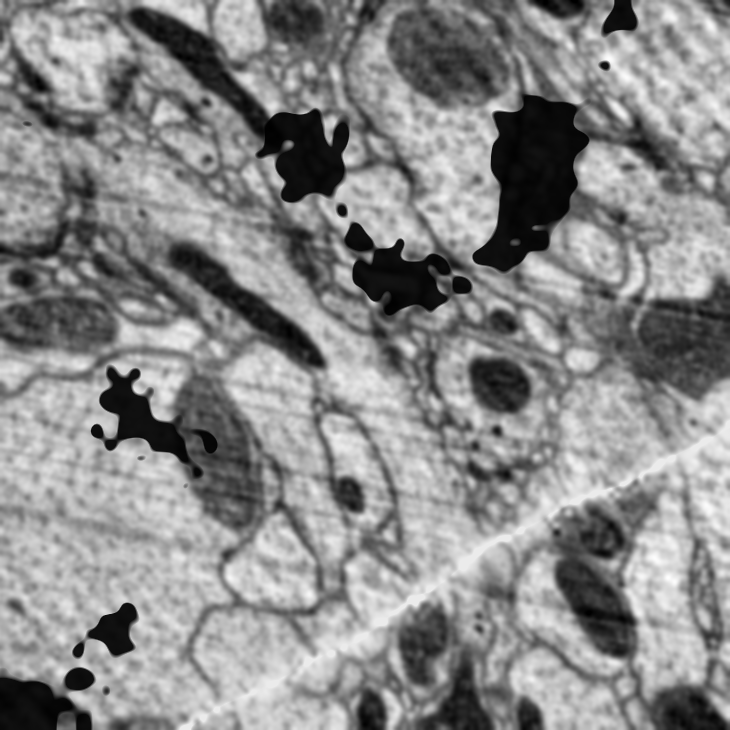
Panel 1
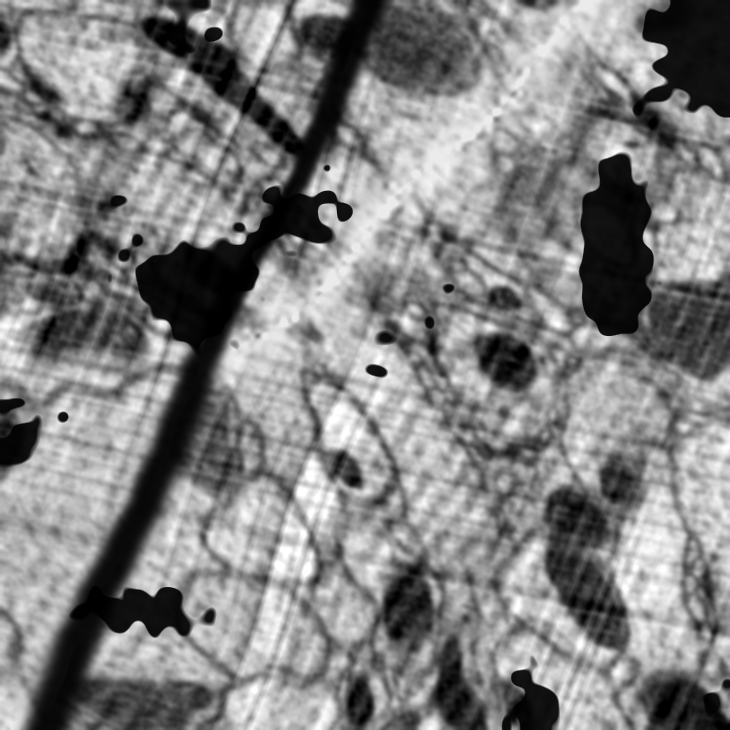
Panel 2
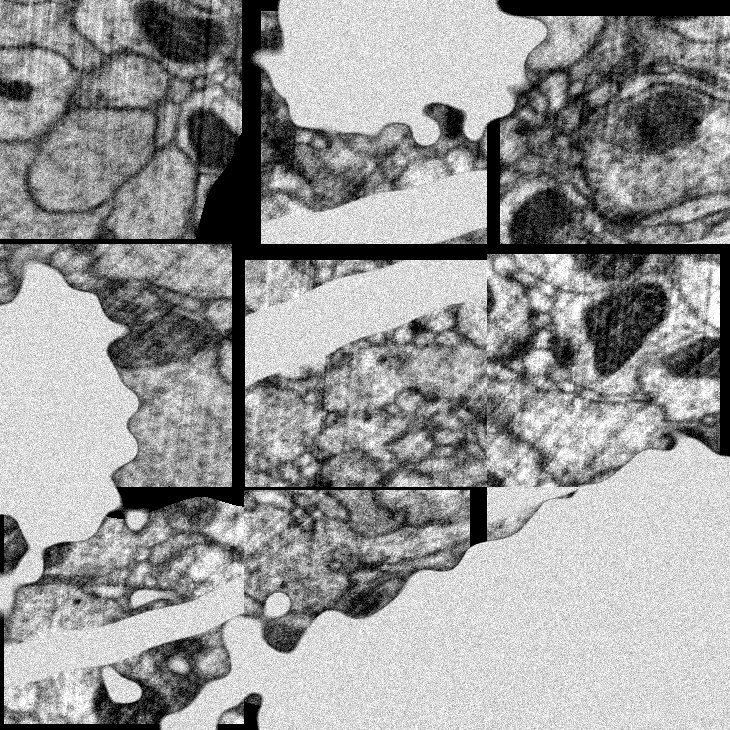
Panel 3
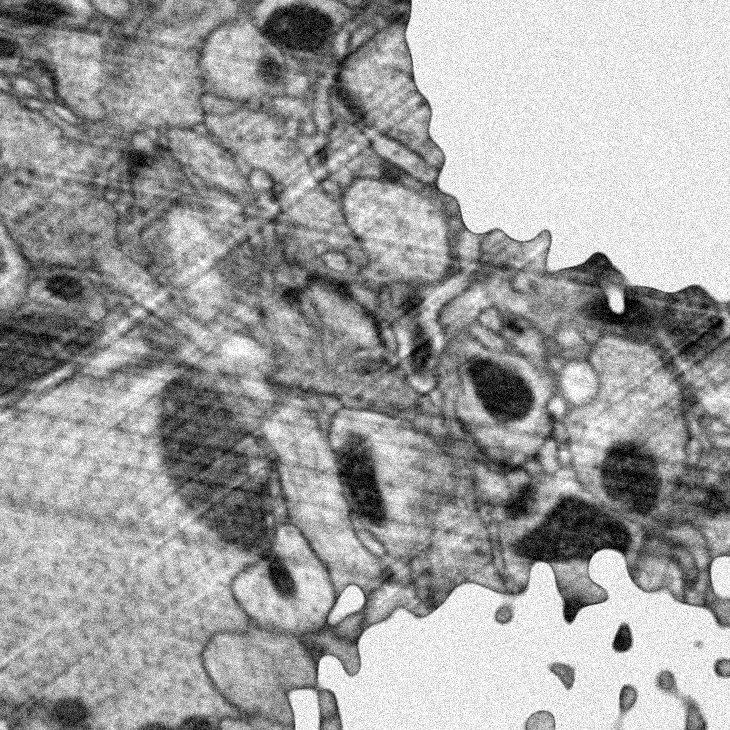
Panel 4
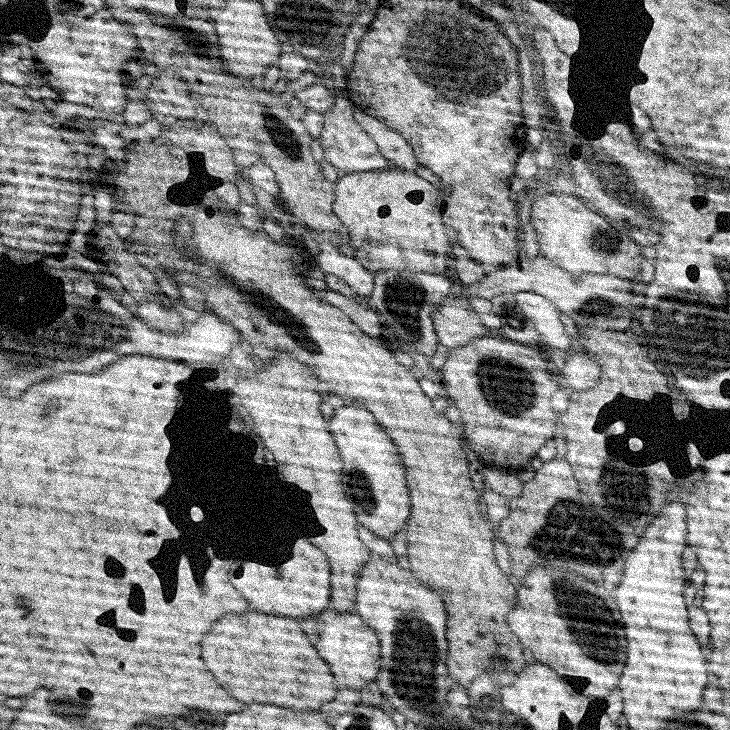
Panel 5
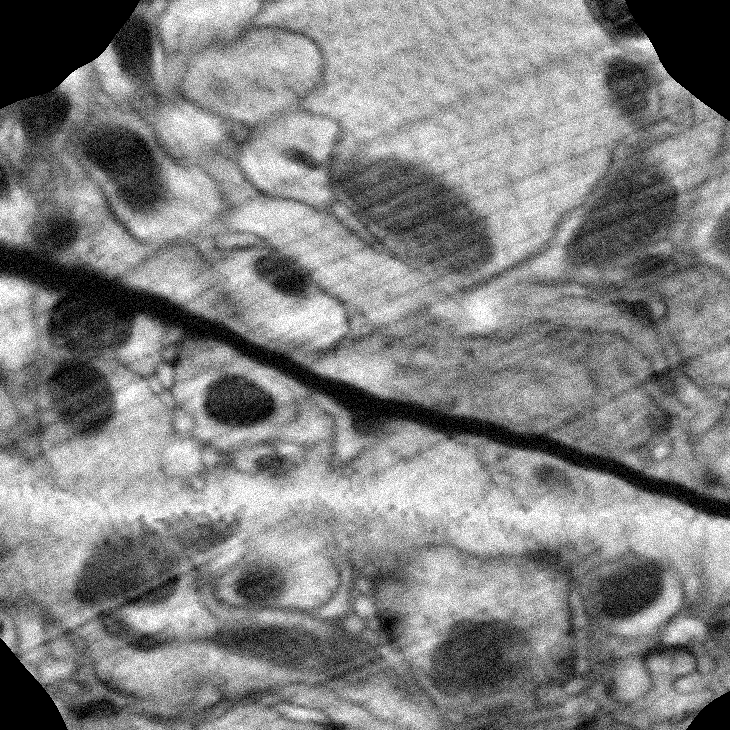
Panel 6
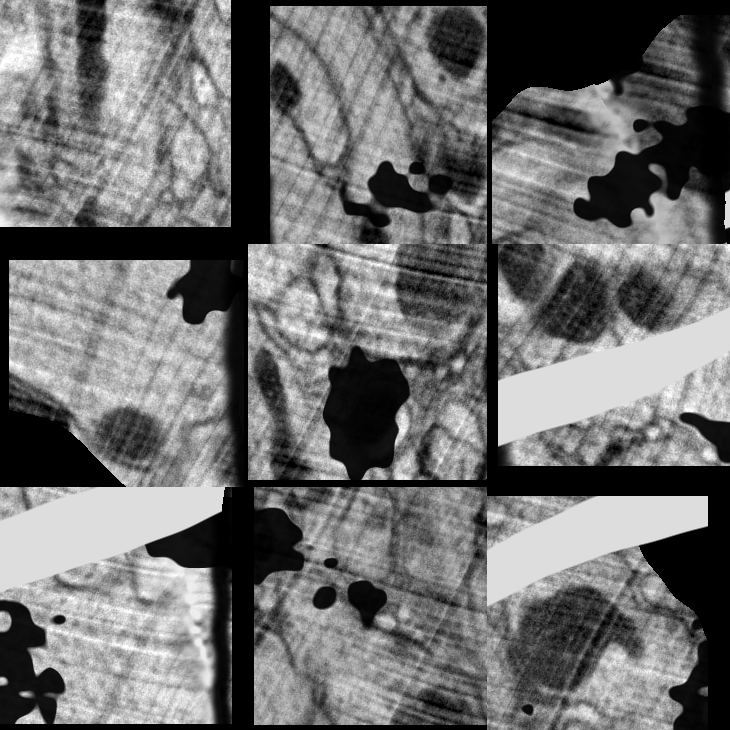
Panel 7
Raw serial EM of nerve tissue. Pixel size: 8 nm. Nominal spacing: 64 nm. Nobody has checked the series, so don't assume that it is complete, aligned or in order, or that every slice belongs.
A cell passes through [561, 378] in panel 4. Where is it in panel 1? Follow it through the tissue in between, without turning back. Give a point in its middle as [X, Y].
[581, 362]

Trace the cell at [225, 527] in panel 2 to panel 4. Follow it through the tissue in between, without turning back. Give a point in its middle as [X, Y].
[290, 593]

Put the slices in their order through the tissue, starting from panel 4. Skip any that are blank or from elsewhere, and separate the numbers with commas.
4, 3, 6, 5, 7, 1, 2

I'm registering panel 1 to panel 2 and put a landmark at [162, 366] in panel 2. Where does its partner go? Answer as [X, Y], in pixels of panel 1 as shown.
[127, 346]

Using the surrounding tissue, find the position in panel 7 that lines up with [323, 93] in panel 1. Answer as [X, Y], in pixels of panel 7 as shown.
[336, 359]

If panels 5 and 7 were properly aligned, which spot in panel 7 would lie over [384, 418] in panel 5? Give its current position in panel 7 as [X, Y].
[354, 114]

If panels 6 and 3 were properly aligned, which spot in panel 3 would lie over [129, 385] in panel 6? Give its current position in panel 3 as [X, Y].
[567, 279]

